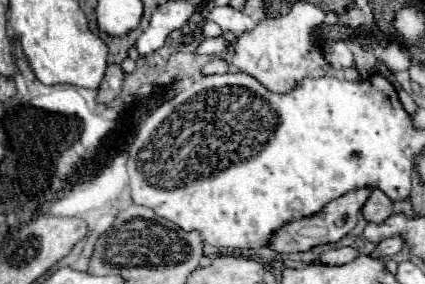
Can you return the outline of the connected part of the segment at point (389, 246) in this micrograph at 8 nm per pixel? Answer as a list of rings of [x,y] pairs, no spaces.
[[[391,236],[391,238],[383,240],[383,242],[379,242],[379,244],[377,244],[377,250],[375,250],[371,256],[373,256],[373,258],[393,256],[393,254],[397,254],[401,248],[403,248],[403,238],[399,238],[399,236]]]

